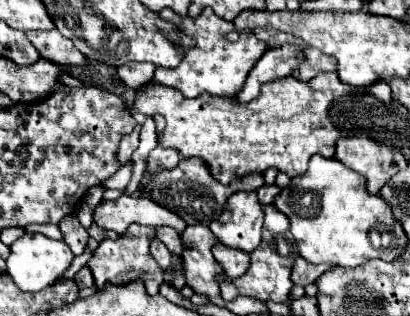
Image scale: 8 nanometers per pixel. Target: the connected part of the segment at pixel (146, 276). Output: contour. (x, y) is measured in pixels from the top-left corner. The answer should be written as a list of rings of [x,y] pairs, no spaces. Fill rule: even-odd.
[[[139,226],[139,234],[131,236],[125,234],[119,240],[103,240],[97,250],[93,252],[91,260],[87,262],[87,266],[93,272],[95,278],[95,286],[101,290],[105,284],[129,284],[131,280],[143,280],[145,288],[149,294],[157,294],[159,286],[163,282],[163,270],[159,268],[159,264],[151,258],[149,254],[149,244],[153,240],[153,228],[151,226]]]

